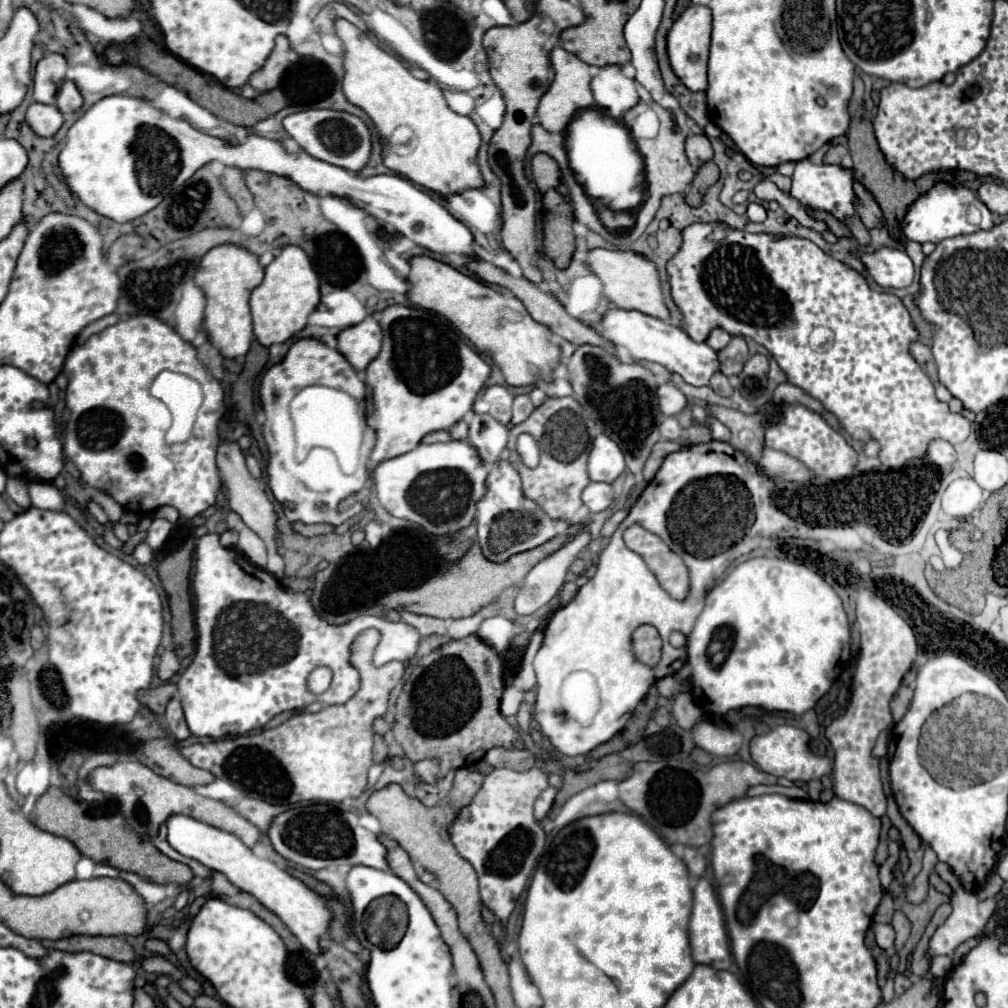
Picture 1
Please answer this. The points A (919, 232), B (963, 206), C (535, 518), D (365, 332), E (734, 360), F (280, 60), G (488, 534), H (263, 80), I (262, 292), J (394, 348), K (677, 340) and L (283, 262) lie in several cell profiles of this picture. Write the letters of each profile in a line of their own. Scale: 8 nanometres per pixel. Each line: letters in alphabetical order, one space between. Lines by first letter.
A B
C G
D
E
F H
I L
J
K

